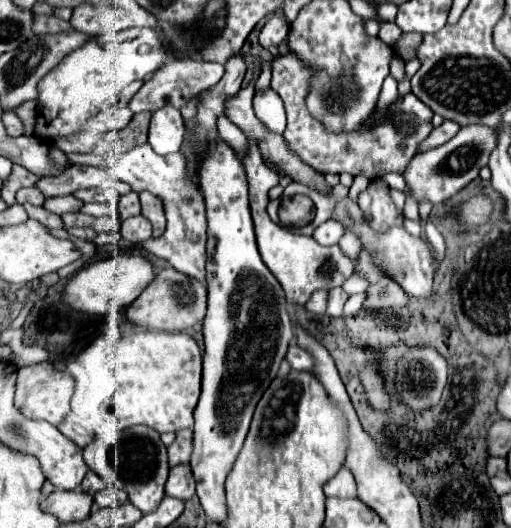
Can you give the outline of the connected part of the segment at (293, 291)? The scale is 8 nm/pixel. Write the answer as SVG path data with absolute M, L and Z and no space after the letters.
M252 139L248 141L248 157L242 159L242 165L246 169L248 183L250 183L250 211L252 211L258 251L260 251L262 261L266 263L266 267L280 281L288 303L306 305L306 301L310 299L310 295L316 289L340 287L354 273L354 265L346 255L342 255L338 245L324 247L324 245L316 243L312 237L298 235L298 233L292 233L290 229L286 229L282 225L276 225L268 217L268 213L266 213L268 191L270 191L270 187L278 185L280 177L276 177L276 173L264 165L260 151L258 151L258 145Z

